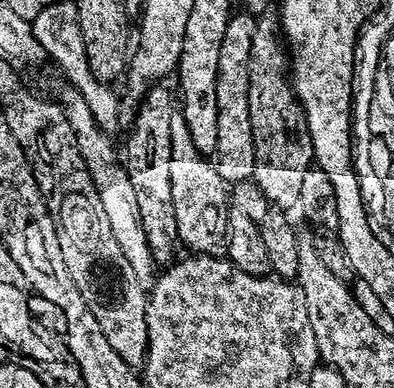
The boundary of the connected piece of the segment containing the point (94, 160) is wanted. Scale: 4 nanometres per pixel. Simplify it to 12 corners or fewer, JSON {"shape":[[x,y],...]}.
{"shape":[[81,91],[62,106],[102,197],[102,209],[140,282],[158,268],[134,185],[109,132]]}

